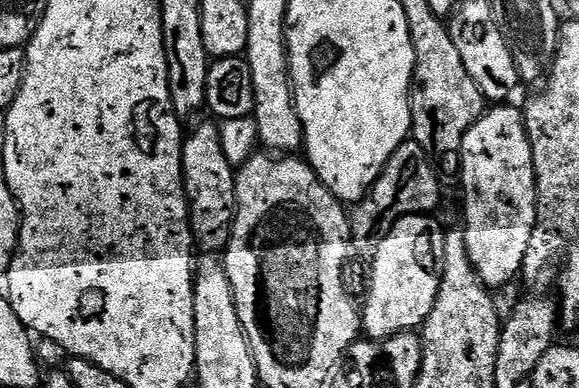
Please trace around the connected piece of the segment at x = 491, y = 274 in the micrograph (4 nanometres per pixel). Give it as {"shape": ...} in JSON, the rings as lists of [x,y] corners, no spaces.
{"shape":[[[511,106],[488,107],[486,111],[484,111],[483,117],[481,117],[481,119],[465,134],[463,147],[461,149],[461,157],[463,156],[463,184],[467,187],[463,192],[463,216],[467,219],[467,225],[462,225],[461,231],[465,238],[465,246],[469,250],[469,260],[473,266],[473,270],[479,276],[479,281],[489,290],[505,286],[506,283],[514,281],[516,277],[522,273],[525,254],[529,250],[529,238],[533,238],[533,226],[537,218],[535,167],[533,166],[533,150],[531,149],[531,143],[527,140],[527,126],[523,123],[523,114],[518,107],[516,109],[507,107]]]}

